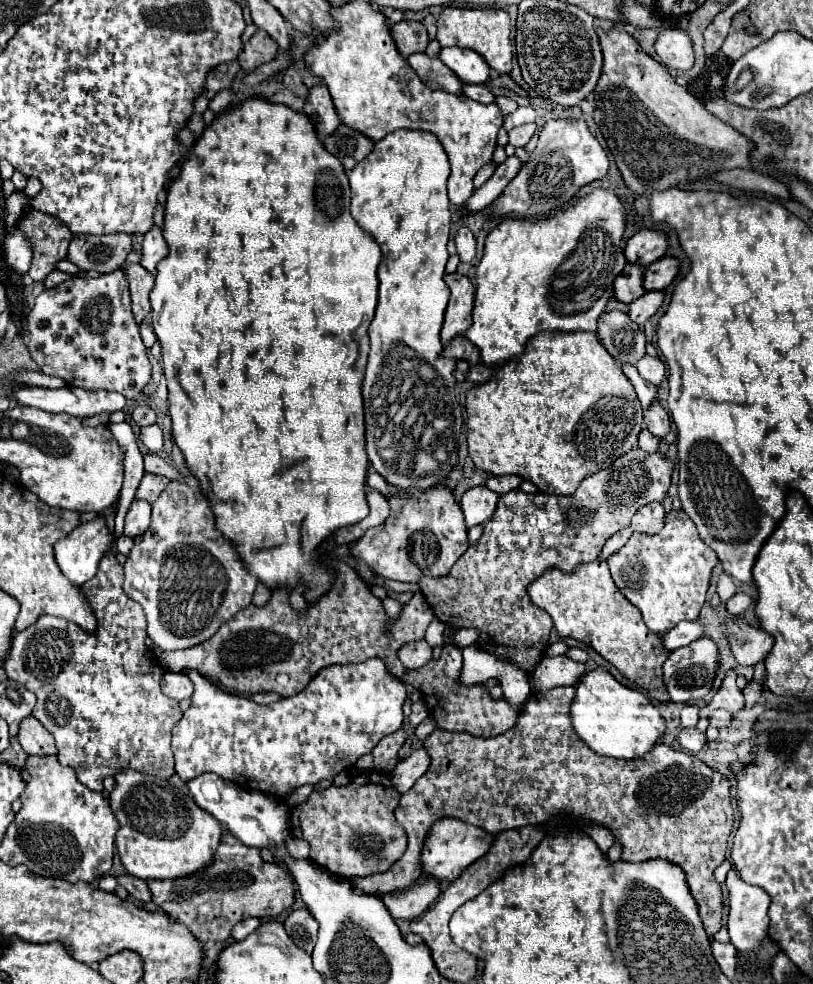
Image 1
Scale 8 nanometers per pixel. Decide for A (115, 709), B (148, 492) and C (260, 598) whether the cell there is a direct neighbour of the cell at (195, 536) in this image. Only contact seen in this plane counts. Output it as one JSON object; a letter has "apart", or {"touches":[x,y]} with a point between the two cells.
{"A":{"touches":[134,600]},"B":{"touches":[161,492]},"C":{"touches":[253,592]}}

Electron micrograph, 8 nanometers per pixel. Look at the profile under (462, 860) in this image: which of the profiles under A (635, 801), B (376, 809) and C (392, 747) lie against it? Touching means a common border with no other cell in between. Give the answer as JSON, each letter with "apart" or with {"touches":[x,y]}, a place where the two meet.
{"A":{"touches":[448,817]},"B":"apart","C":"apart"}

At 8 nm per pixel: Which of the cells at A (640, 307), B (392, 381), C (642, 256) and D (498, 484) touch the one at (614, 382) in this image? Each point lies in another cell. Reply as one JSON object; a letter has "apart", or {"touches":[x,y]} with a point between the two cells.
{"A":"apart","B":{"touches":[464,418]},"C":"apart","D":{"touches":[507,474]}}

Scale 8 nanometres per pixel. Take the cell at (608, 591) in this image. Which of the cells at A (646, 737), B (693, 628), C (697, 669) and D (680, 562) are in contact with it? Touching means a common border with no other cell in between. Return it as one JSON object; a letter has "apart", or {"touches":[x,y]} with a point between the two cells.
{"A":{"touches":[647,696]},"B":{"touches":[664,645]},"C":{"touches":[663,678]},"D":{"touches":[630,601]}}

